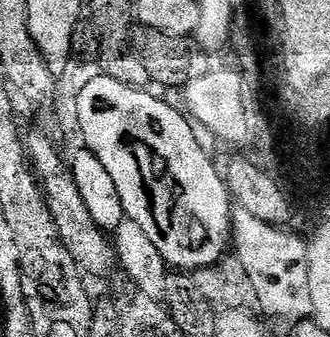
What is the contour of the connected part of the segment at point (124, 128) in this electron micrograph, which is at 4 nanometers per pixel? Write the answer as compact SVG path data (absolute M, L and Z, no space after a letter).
M100 76L93 79L80 96L79 113L86 148L112 175L125 216L140 223L167 266L178 271L197 271L215 265L227 256L232 245L230 190L226 188L220 169L214 166L213 159L198 142L195 126L181 108L170 105L161 96L153 97L145 88L126 86L116 79Z

